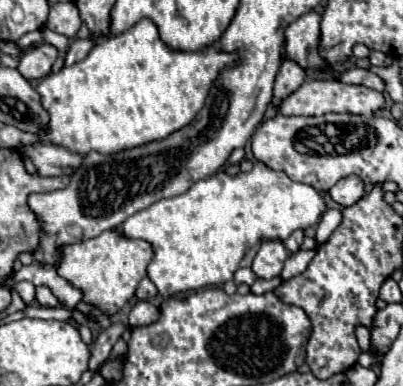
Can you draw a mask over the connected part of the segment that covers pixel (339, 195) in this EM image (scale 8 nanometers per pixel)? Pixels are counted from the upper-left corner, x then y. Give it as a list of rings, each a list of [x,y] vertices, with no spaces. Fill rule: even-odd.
[[[344,177],[330,189],[330,197],[342,207],[354,205],[362,195],[364,195],[364,185],[362,181],[358,181],[358,177]]]

